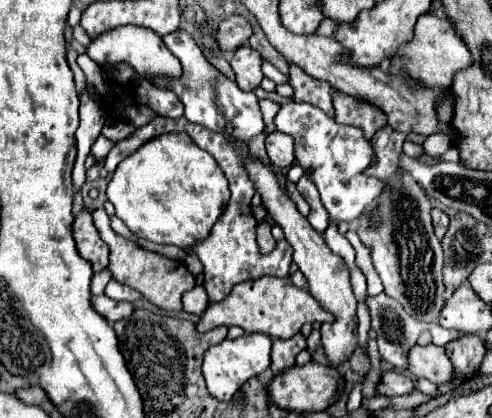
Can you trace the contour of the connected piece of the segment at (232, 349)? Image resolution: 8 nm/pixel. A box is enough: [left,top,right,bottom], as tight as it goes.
[202,333,272,401]

